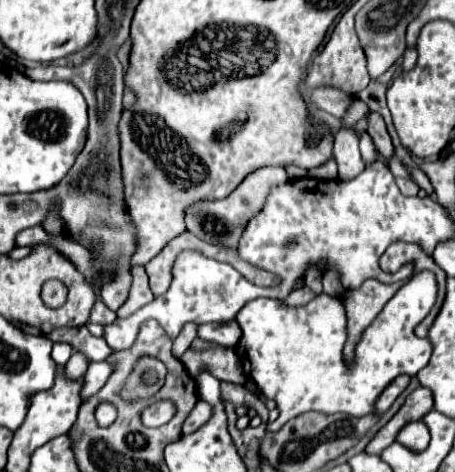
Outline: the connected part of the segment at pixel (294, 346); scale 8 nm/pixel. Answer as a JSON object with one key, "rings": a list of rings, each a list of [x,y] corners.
{"rings":[[[422,270],[414,274],[362,332],[352,362],[342,360],[342,348],[346,344],[346,324],[342,328],[342,320],[346,320],[346,308],[340,298],[322,292],[312,302],[294,308],[276,298],[248,302],[236,316],[242,328],[236,354],[244,374],[258,384],[266,398],[276,400],[280,408],[280,416],[266,426],[266,432],[278,432],[290,418],[308,410],[324,414],[346,412],[350,416],[374,412],[378,396],[396,376],[416,376],[428,364],[432,344],[428,337],[418,338],[414,328],[430,314],[436,298],[438,286],[434,272]]]}

